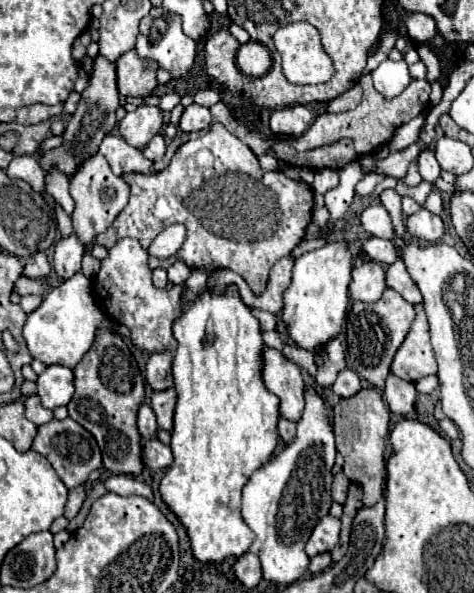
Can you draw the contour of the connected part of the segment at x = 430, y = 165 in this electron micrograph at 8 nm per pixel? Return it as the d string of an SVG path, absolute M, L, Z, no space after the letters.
M423 149L417 157L419 161L419 173L425 181L429 183L435 183L437 177L439 177L439 167L437 167L437 159L435 159L435 153L433 149Z

